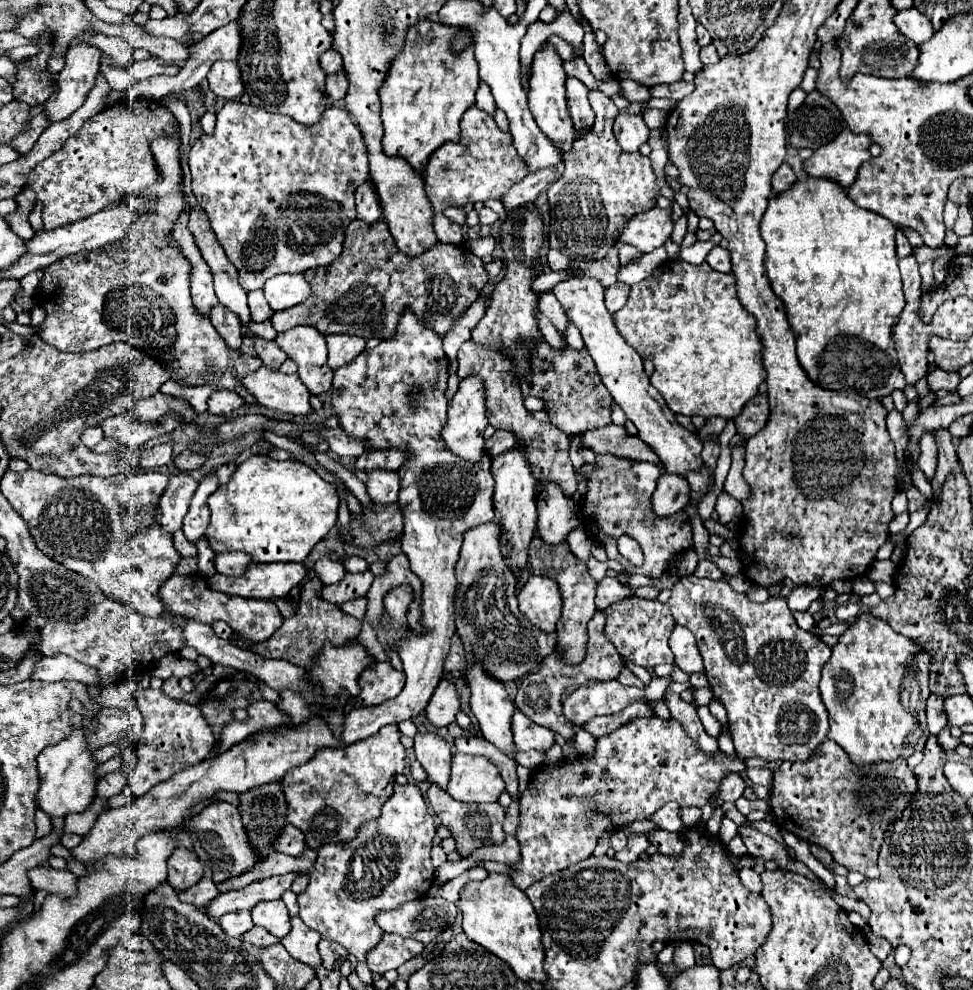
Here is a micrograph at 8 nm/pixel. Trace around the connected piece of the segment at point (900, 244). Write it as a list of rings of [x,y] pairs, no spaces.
[[[897,230],[897,256],[899,258],[905,258],[909,254],[913,254],[913,246],[909,244],[907,236],[901,230]]]

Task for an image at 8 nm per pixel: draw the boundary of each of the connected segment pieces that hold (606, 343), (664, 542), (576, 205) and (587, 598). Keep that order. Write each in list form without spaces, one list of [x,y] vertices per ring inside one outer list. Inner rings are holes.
[[[569,278],[555,284],[551,292],[561,302],[567,318],[579,328],[587,352],[595,360],[597,372],[603,384],[607,386],[607,390],[611,392],[613,400],[623,408],[627,418],[637,426],[639,438],[643,438],[643,442],[647,442],[657,452],[661,462],[667,466],[665,472],[685,476],[687,470],[697,470],[703,464],[701,440],[697,438],[697,434],[691,434],[675,420],[663,396],[651,386],[647,374],[643,372],[643,360],[619,334],[613,316],[605,308],[605,300],[603,300],[605,288],[601,286],[601,282],[595,278]]]
[[[597,454],[595,464],[583,464],[579,468],[581,478],[587,484],[587,494],[581,502],[583,522],[589,532],[603,544],[609,558],[623,564],[629,574],[645,574],[649,578],[661,576],[669,568],[669,560],[683,550],[689,550],[693,544],[691,516],[685,510],[675,512],[673,516],[659,518],[651,510],[651,494],[655,492],[662,471],[651,462],[629,462],[629,458],[615,458],[613,454]],[[627,534],[635,538],[645,554],[643,566],[629,564],[617,550],[617,540]]]
[[[589,90],[589,102],[595,110],[593,132],[587,138],[577,138],[573,142],[571,150],[563,156],[563,176],[547,190],[551,206],[549,244],[553,250],[579,262],[607,256],[627,222],[643,210],[651,210],[655,206],[655,196],[659,194],[649,158],[639,152],[627,154],[615,142],[611,126],[619,108],[613,100],[601,90]]]
[[[539,536],[531,538],[527,564],[529,564],[529,574],[547,576],[557,582],[561,598],[563,598],[563,612],[557,622],[557,634],[559,634],[557,646],[565,650],[567,664],[581,662],[585,656],[585,646],[587,646],[587,622],[591,620],[591,616],[597,610],[597,606],[595,606],[597,580],[589,574],[587,564],[583,560],[575,558],[575,554],[569,550],[567,542],[563,542],[563,546],[547,546],[547,542],[539,540]]]

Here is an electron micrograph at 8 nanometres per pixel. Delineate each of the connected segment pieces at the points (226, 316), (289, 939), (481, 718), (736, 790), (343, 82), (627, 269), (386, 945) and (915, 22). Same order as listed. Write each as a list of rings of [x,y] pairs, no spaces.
[[[217,304],[211,312],[211,324],[215,326],[217,334],[227,342],[227,346],[231,350],[239,350],[243,344],[243,336],[241,336],[241,324],[239,318],[235,318],[235,314],[231,314],[225,306]]]
[[[293,916],[291,918],[291,932],[281,938],[281,944],[285,946],[285,950],[293,958],[297,958],[309,966],[319,966],[321,964],[321,956],[317,952],[319,940],[321,938],[315,930],[307,928],[299,916]]]
[[[473,658],[469,670],[467,670],[467,684],[469,684],[469,690],[471,690],[471,710],[479,722],[479,730],[481,730],[481,736],[485,740],[489,740],[491,744],[495,744],[501,752],[505,752],[507,756],[513,756],[517,760],[517,764],[525,766],[525,768],[535,768],[539,766],[543,760],[545,760],[545,750],[530,750],[521,751],[517,750],[513,746],[513,740],[511,740],[511,716],[513,716],[513,702],[507,694],[507,688],[503,682],[495,680],[495,676],[487,674],[487,670],[483,670],[483,662],[479,662],[479,658]]]
[[[727,774],[725,778],[721,778],[719,782],[719,790],[717,790],[717,798],[723,802],[735,802],[745,790],[745,782],[739,774]]]
[[[337,72],[337,74],[327,76],[327,88],[325,88],[325,92],[327,92],[327,96],[331,100],[345,98],[345,94],[347,94],[347,78],[345,78],[345,74]]]
[[[661,246],[661,248],[645,254],[643,258],[639,258],[637,262],[622,266],[618,274],[618,280],[629,285],[638,283],[647,278],[651,274],[651,270],[655,266],[663,264],[665,260],[667,260],[667,250],[665,250],[665,246]]]
[[[383,934],[381,942],[367,954],[367,964],[371,972],[383,974],[387,970],[395,970],[413,956],[423,952],[423,944],[413,938],[401,938],[395,934]]]
[[[909,8],[909,10],[901,10],[895,16],[895,24],[899,28],[901,34],[905,34],[907,38],[911,38],[915,44],[923,44],[927,40],[931,40],[931,36],[935,34],[931,20],[927,16],[923,16],[919,10]]]

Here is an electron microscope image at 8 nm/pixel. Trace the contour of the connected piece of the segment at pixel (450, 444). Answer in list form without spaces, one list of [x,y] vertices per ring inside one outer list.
[[[473,374],[471,378],[463,378],[459,382],[459,390],[449,404],[449,420],[443,428],[443,440],[447,442],[447,448],[451,452],[455,452],[457,456],[461,456],[463,460],[469,460],[469,462],[477,462],[483,456],[483,444],[485,444],[483,432],[489,426],[485,398],[487,396],[483,394],[483,380]]]

